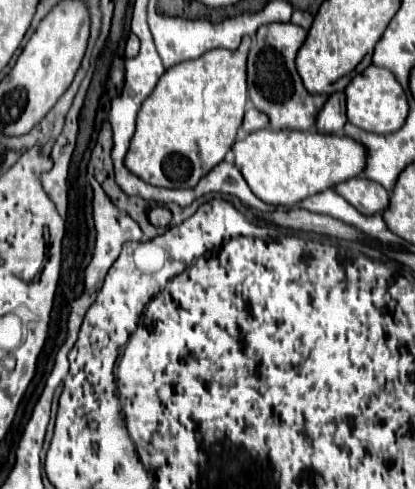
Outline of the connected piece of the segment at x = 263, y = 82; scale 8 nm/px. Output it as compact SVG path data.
M269 23L263 25L255 41L251 43L249 61L247 61L247 77L249 77L249 99L253 105L267 113L271 119L271 129L297 129L309 131L315 127L317 111L325 105L327 95L311 95L305 91L301 77L297 75L295 59L297 49L305 43L307 31L293 23Z

